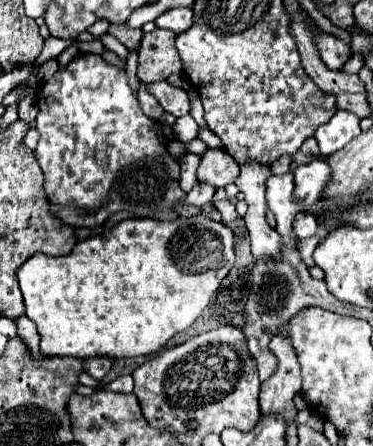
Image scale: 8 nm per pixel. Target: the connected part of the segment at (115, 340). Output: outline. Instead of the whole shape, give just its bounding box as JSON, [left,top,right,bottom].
[17,216,235,358]

